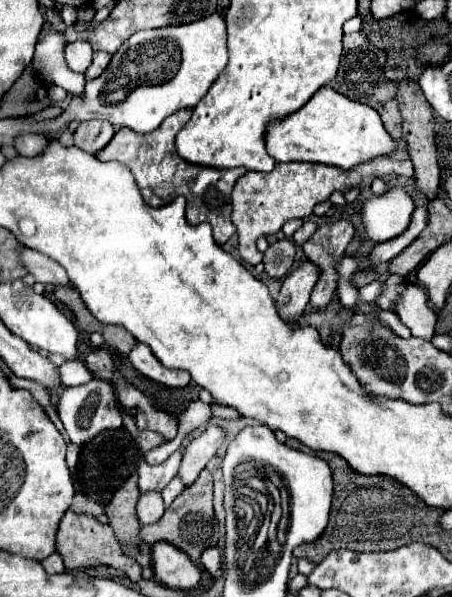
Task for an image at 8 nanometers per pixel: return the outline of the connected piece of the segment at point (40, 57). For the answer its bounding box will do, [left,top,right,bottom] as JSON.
[34,33,86,95]

